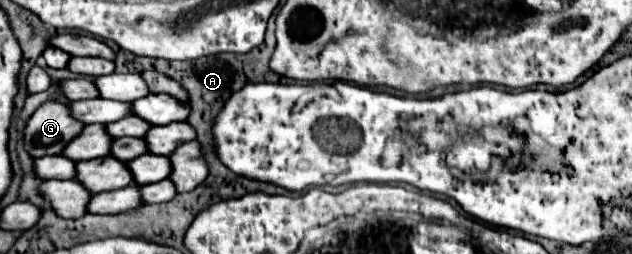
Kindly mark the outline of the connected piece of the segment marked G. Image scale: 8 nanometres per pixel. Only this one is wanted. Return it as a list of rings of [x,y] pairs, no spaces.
[[[48,101],[40,105],[24,127],[24,149],[32,159],[44,155],[60,155],[84,125],[70,117],[68,105]]]

